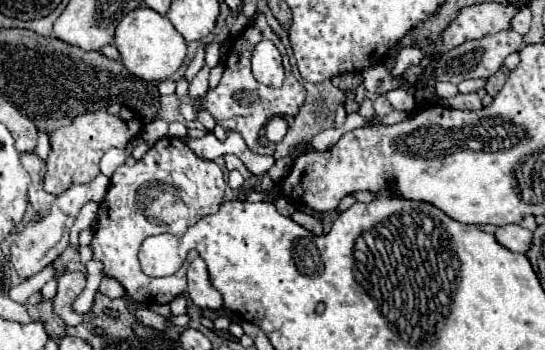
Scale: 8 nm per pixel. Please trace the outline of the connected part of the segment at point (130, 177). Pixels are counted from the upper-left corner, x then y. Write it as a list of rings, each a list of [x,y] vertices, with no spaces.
[[[164,137],[154,143],[148,153],[130,165],[120,165],[112,179],[108,193],[98,209],[98,223],[90,243],[94,259],[104,265],[104,275],[114,277],[134,301],[170,303],[186,291],[186,269],[178,269],[170,277],[148,277],[138,263],[140,243],[158,233],[184,233],[202,217],[216,213],[224,197],[224,173],[214,161],[204,161],[190,151],[190,147],[176,139]]]

